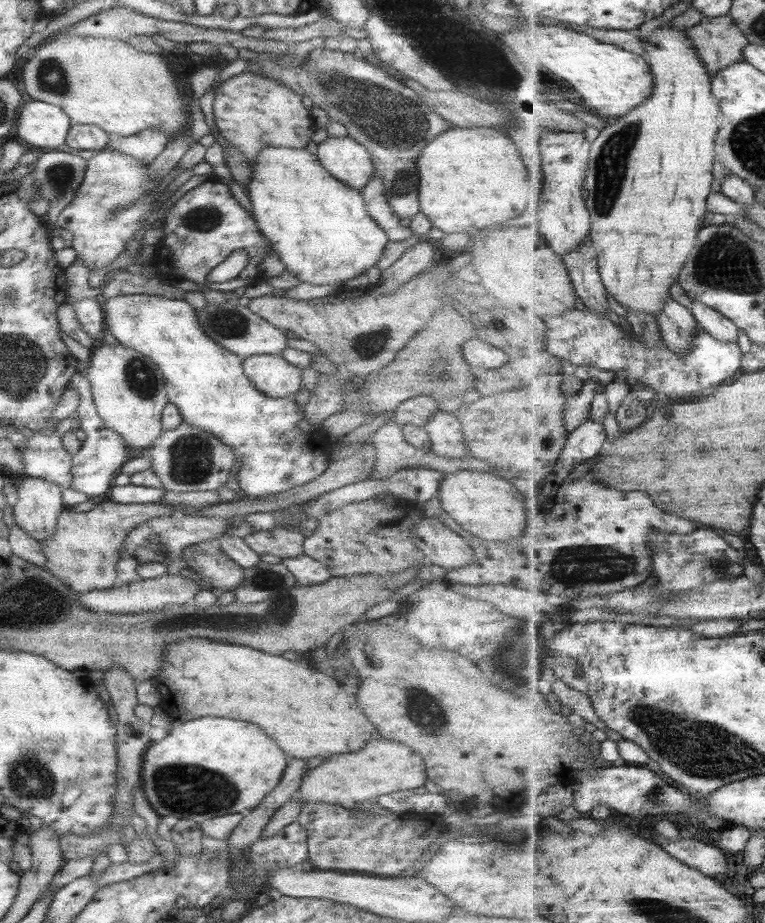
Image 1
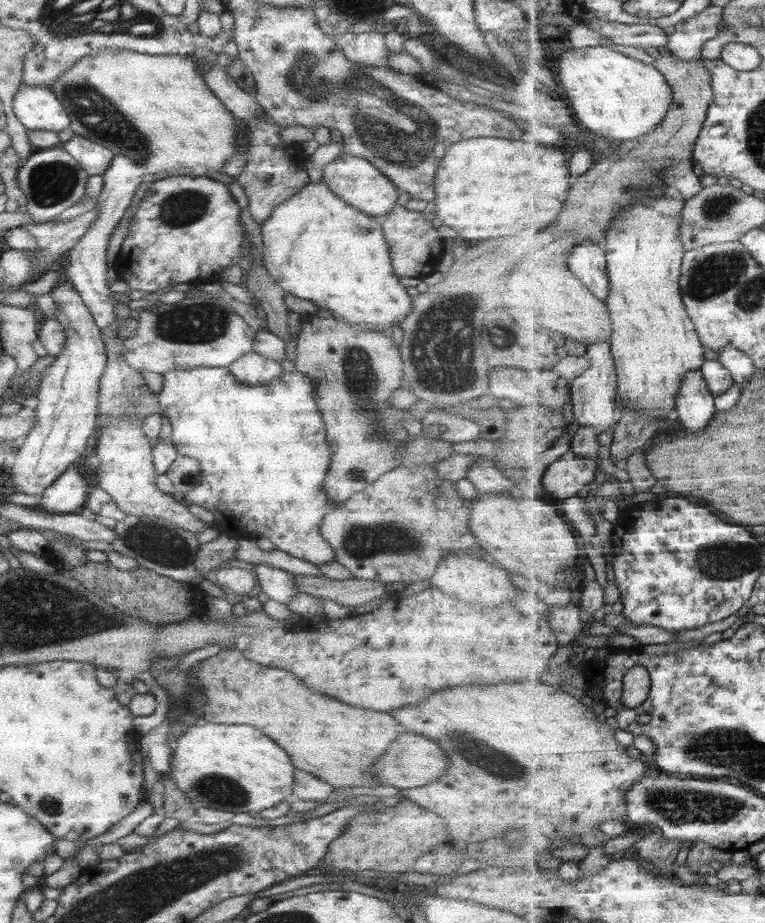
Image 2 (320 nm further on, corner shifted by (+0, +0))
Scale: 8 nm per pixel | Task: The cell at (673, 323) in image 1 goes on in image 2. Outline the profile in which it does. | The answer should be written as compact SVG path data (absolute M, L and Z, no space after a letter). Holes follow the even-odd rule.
M692 370L684 376L676 404L676 416L689 432L699 432L709 426L717 414L715 395L708 387L703 373Z

